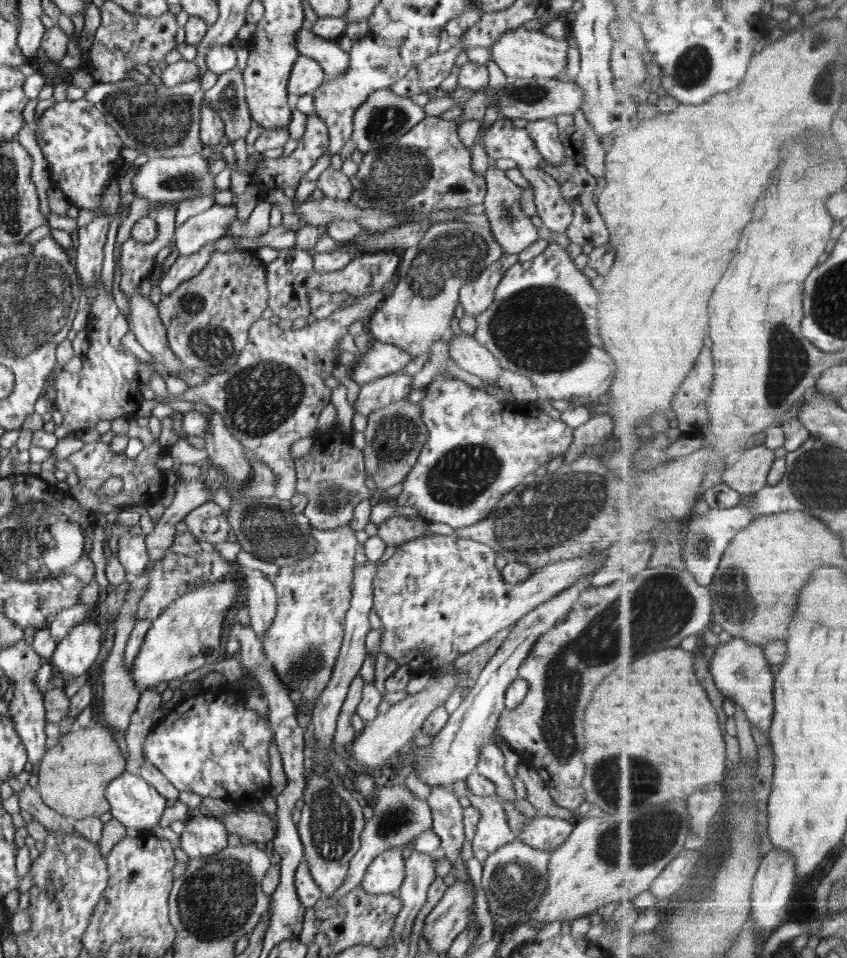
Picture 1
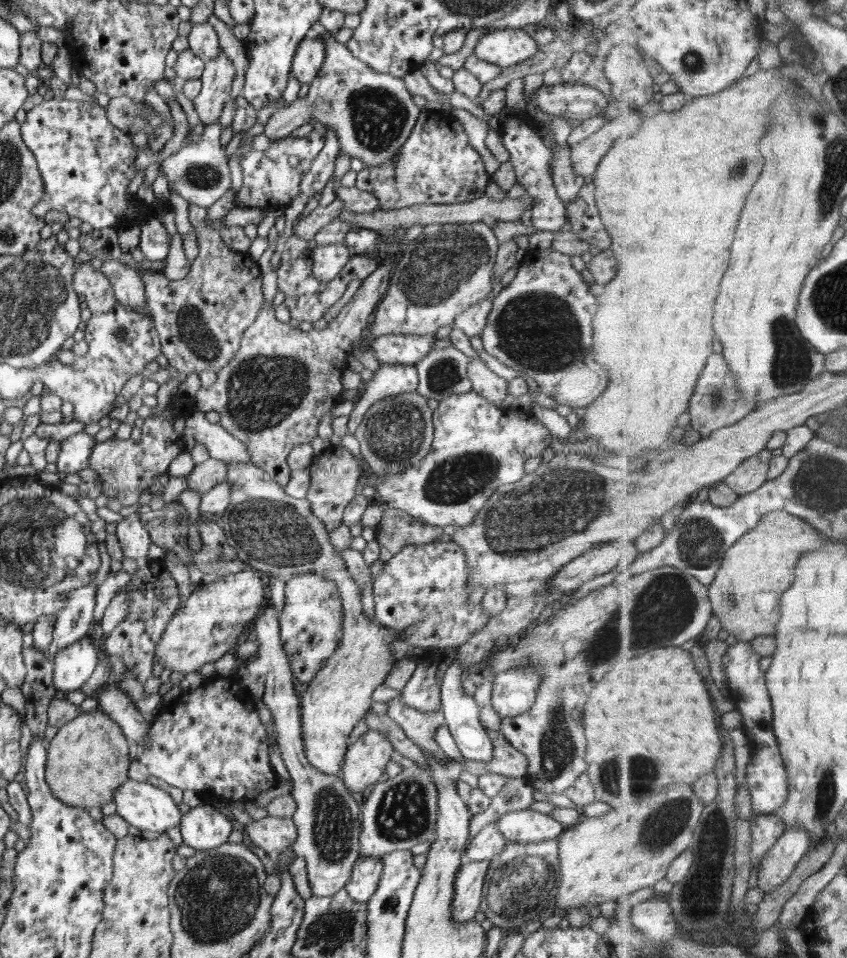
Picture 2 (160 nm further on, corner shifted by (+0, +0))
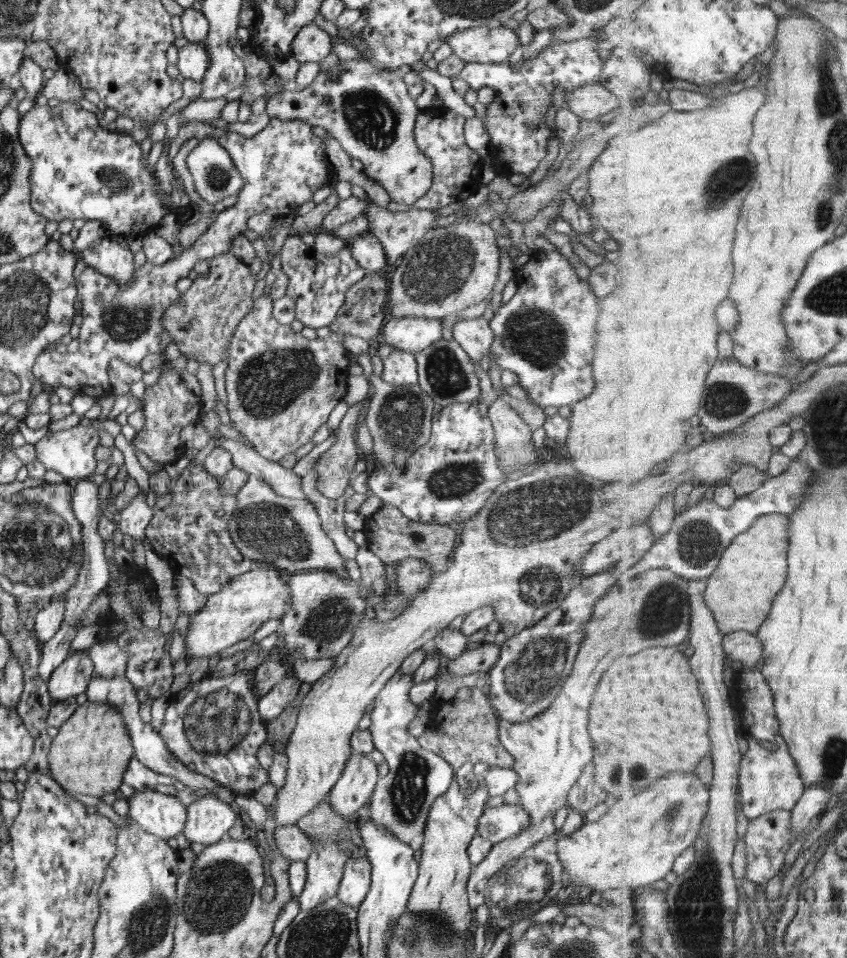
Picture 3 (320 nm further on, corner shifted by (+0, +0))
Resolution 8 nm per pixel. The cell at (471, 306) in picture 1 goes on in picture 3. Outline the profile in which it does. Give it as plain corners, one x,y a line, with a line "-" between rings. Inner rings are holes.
483,316
474,320
462,320
452,329
453,338
472,361
480,362
489,353
490,345
494,343
494,333

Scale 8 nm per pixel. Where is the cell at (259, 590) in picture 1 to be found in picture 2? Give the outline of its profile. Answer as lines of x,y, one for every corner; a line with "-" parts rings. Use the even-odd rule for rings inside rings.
270,600
253,623
259,642
256,660
237,670
236,680
243,693
253,702
263,702
270,709
280,754
294,782
291,791
298,808
294,812
297,838
292,851
305,860
307,877
313,897
330,897
345,888
352,874
354,861
360,849
360,806
344,787
342,778
324,775
312,767
306,759
301,729
301,712
298,692
301,688
294,683
291,664
281,645
279,618

